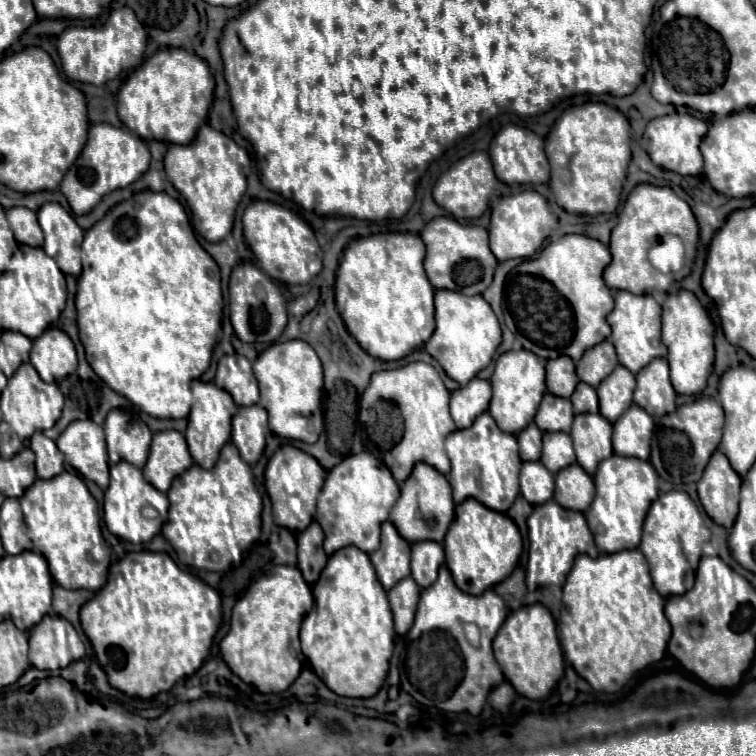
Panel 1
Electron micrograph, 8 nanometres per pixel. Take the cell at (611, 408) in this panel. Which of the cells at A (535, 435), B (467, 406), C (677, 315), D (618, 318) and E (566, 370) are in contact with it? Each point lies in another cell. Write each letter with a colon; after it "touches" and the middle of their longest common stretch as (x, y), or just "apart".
A: apart
B: apart
C: apart
D: touches (627, 368)
E: apart

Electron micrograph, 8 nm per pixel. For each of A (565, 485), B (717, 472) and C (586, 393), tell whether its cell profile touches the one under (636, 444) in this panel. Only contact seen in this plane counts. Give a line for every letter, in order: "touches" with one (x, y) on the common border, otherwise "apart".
A: apart
B: apart
C: apart

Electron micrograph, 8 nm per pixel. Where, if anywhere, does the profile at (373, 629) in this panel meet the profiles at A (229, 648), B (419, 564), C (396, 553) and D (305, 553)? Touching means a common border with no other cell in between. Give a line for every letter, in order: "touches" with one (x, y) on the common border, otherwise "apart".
A: touches (302, 621)
B: apart
C: touches (376, 573)
D: touches (322, 570)

